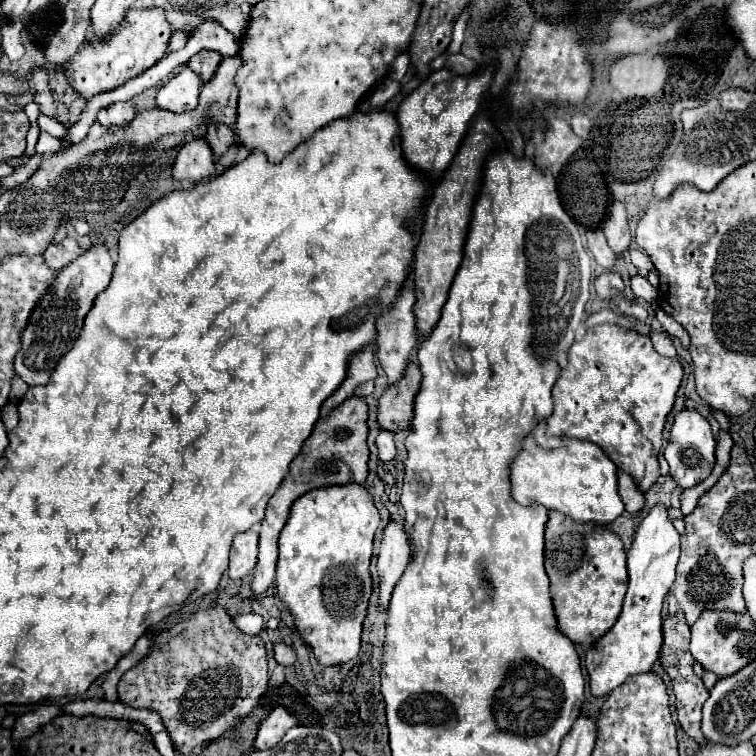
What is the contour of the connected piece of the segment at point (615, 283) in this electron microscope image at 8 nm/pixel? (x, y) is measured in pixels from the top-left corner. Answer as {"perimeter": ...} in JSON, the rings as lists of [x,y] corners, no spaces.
{"perimeter":[[[606,272],[606,274],[600,274],[596,280],[596,294],[602,298],[602,300],[610,300],[612,296],[618,296],[622,294],[624,290],[624,282],[620,278],[620,274],[616,272]]]}

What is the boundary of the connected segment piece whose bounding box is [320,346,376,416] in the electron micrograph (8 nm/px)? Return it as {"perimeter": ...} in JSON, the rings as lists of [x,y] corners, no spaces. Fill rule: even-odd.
{"perimeter":[[[364,346],[360,352],[352,354],[350,362],[348,362],[348,376],[344,378],[342,386],[338,386],[338,390],[326,398],[326,402],[322,404],[320,416],[326,416],[332,408],[336,408],[340,402],[344,402],[346,398],[352,396],[354,388],[362,382],[374,380],[376,378],[376,366],[374,366],[374,354],[372,354],[372,346]]]}

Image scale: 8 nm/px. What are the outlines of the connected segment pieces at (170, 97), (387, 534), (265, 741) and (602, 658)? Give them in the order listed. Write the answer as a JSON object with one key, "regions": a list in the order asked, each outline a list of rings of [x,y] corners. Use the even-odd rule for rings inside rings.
{"regions":[[[[184,68],[168,82],[162,84],[156,96],[156,104],[162,110],[170,112],[186,112],[198,104],[198,94],[202,88],[202,80],[190,68]]],[[[390,520],[382,534],[382,546],[378,554],[378,572],[380,572],[380,602],[378,608],[386,610],[390,594],[404,574],[410,562],[410,542],[404,532],[404,524]]],[[[276,706],[268,718],[262,720],[260,728],[258,728],[258,734],[256,734],[256,740],[254,740],[254,746],[258,750],[266,750],[266,748],[274,748],[282,736],[296,724],[294,716],[290,716],[286,712],[286,708],[282,706]]],[[[658,504],[650,510],[650,514],[640,522],[634,532],[634,540],[628,550],[630,584],[622,612],[616,624],[586,652],[586,668],[590,676],[592,696],[606,696],[628,676],[650,672],[652,664],[658,660],[662,646],[662,602],[674,582],[678,556],[680,536],[672,526],[666,506]]]]}

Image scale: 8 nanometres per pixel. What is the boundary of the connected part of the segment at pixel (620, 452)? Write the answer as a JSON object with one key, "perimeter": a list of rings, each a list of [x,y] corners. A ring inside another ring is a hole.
{"perimeter":[[[616,324],[592,326],[582,340],[576,340],[568,350],[568,366],[560,370],[558,382],[554,384],[554,412],[546,420],[550,436],[568,436],[590,440],[598,444],[606,456],[616,462],[622,470],[630,472],[640,490],[652,488],[658,480],[658,452],[662,448],[662,430],[666,416],[672,410],[676,390],[682,382],[682,364],[674,358],[660,356],[650,342],[650,336],[636,334]]]}

